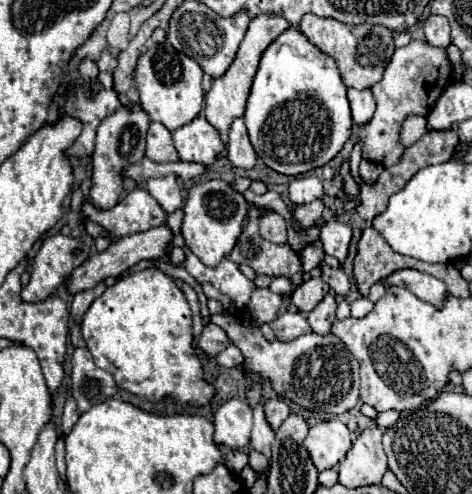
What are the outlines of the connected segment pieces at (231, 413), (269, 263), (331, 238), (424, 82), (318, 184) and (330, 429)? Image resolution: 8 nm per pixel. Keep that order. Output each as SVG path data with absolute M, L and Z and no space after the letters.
M226 400L214 414L214 426L214 442L218 446L242 450L250 444L252 410L244 400Z
M252 206L248 220L238 238L238 248L244 264L248 264L256 274L284 276L294 286L302 284L302 264L300 256L290 248L288 242L274 244L258 234L258 208Z
M336 220L324 222L322 232L320 232L320 242L324 246L324 252L328 256L336 256L340 262L346 260L348 256L348 246L352 240L352 228L346 224L340 224Z
M412 40L408 46L398 48L386 66L384 78L372 86L372 94L378 102L376 114L370 122L358 130L358 142L362 144L362 158L382 166L394 166L406 146L400 142L400 130L408 116L428 116L440 94L454 82L454 64L448 60L446 48L436 48L422 40Z
M300 176L290 182L290 200L298 206L322 198L322 194L322 180L316 176Z
M338 418L322 420L310 428L304 446L310 452L310 458L318 472L324 472L338 466L338 462L344 460L346 452L352 448L350 430Z

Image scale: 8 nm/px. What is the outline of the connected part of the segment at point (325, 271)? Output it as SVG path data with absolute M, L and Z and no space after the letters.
M324 262L320 264L320 268L322 268L322 280L328 282L330 288L332 288L336 294L348 296L348 292L350 292L350 280L348 280L348 276L346 276L342 270L334 270L334 268L326 266Z

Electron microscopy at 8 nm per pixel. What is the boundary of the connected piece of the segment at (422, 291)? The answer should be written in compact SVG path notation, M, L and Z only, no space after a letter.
M410 268L398 270L398 272L390 274L384 282L392 284L392 286L404 286L412 294L416 294L420 300L424 300L436 308L442 308L448 298L448 288L444 282L440 282L438 278L434 278L430 274L418 272L418 270L410 270Z

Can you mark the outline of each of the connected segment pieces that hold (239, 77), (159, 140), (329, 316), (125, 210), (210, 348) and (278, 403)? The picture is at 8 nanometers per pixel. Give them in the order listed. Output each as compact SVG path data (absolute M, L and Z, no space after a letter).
M264 12L264 14L258 14L250 20L250 26L248 26L248 32L238 48L238 54L232 62L232 66L226 70L224 76L220 78L214 78L214 84L210 88L210 92L206 94L206 106L204 106L204 114L206 114L206 120L216 128L220 130L222 138L224 138L224 144L228 142L228 130L230 130L230 124L234 118L242 116L244 114L244 108L246 108L246 98L248 98L248 92L250 92L250 86L252 86L252 78L258 70L258 62L260 62L260 54L266 50L266 46L278 38L286 28L290 28L290 22L282 16L282 14L274 14L274 12Z
M160 122L150 124L146 156L152 158L154 162L180 162L178 150L174 148L172 142L172 132Z
M328 294L310 314L308 314L308 322L312 326L312 330L316 334L328 334L334 320L336 320L336 308L338 308L338 302L332 294Z
M144 188L132 190L124 200L120 200L110 210L98 210L90 202L84 202L82 216L100 224L116 238L164 226L168 218L162 206Z
M208 324L204 326L196 346L204 352L206 358L214 358L218 352L222 352L226 346L230 344L228 336L224 334L224 330L220 330L216 324Z
M270 398L266 404L264 404L264 412L266 412L266 420L270 422L270 426L274 430L278 430L278 426L284 422L284 418L288 418L290 414L290 408L288 404L282 400L282 398Z

